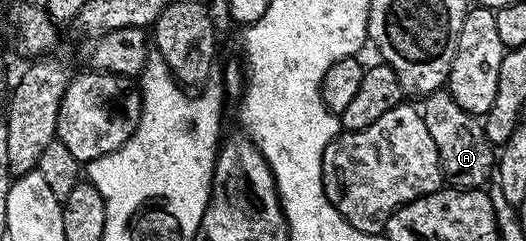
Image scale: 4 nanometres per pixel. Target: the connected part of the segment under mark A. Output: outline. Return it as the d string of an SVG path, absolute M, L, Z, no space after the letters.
M439 90L425 97L420 111L424 126L428 126L428 134L432 134L432 142L436 142L445 183L455 188L482 188L485 180L495 175L496 148L488 142L481 119L468 114L448 90Z

